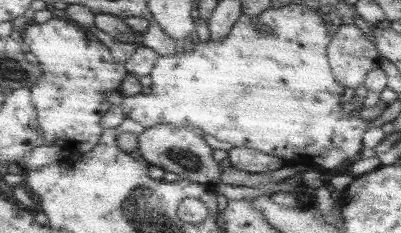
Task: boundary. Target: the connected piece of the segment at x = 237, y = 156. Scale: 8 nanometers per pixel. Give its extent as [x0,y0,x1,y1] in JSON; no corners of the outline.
[227,146,286,173]

